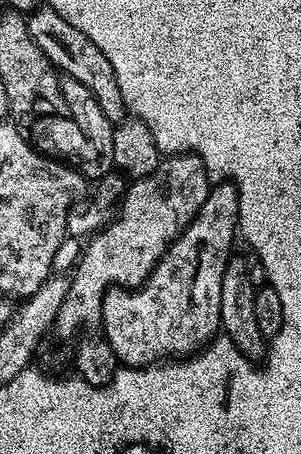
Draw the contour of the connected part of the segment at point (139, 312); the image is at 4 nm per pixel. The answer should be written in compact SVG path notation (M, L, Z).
M225 179L217 184L214 184L212 188L210 188L209 194L207 195L207 203L203 203L203 207L199 207L195 219L191 219L189 226L181 231L181 235L175 238L168 249L165 250L165 254L157 260L157 266L151 271L151 275L148 279L135 289L111 288L106 291L105 298L101 300L101 319L99 325L100 328L105 328L105 330L103 330L104 339L107 343L111 343L111 351L115 351L118 362L120 362L122 366L130 369L142 369L144 365L155 365L164 362L166 359L188 357L196 353L198 349L204 349L214 337L218 336L221 328L221 320L219 319L219 295L223 291L223 271L227 267L231 254L234 252L233 240L238 240L239 237L239 226L237 223L239 219L239 195L232 181Z

